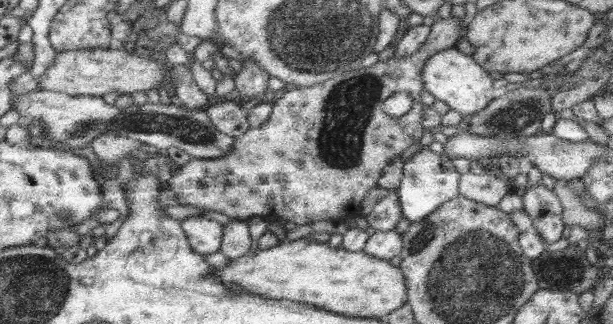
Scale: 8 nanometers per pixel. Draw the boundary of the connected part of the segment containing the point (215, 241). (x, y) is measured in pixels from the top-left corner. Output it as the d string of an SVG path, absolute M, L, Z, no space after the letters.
M187 217L183 219L182 228L195 252L205 255L221 251L225 229L221 223L204 217Z

